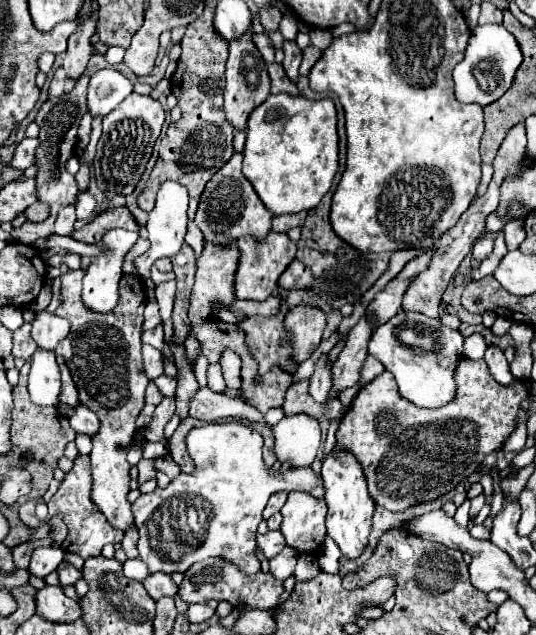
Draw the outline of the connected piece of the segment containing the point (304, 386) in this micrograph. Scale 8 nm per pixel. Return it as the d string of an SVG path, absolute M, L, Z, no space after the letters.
M301 379L301 381L293 383L291 389L287 389L283 411L285 411L285 415L307 413L307 415L311 415L315 419L323 417L329 411L329 419L335 419L341 413L341 405L333 405L333 409L329 409L327 405L315 403L311 399L311 395L309 395L309 379Z

